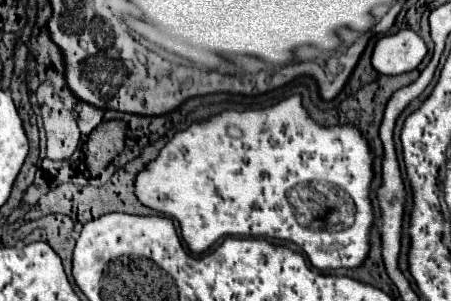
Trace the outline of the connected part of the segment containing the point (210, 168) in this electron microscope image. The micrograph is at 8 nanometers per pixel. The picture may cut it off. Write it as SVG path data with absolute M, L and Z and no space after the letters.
M291 95L271 107L241 113L235 109L223 111L177 131L159 155L137 173L135 197L145 207L177 219L183 239L195 255L205 253L225 237L265 237L297 245L319 271L357 269L371 249L373 163L375 151L357 125L319 125L303 107L301 95Z

